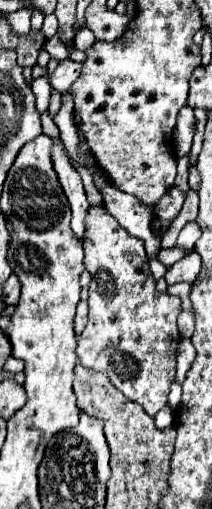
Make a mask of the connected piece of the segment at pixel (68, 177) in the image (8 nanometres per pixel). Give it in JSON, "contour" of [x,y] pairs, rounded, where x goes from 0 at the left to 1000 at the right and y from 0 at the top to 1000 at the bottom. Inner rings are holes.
{"contour":[[[250,271],[250,291],[241,291],[241,306],[250,306],[250,330],[278,346],[278,358],[297,365],[297,377],[335,401],[344,413],[344,432],[335,432],[335,448],[363,460],[373,472],[392,472],[392,420],[410,417],[410,389],[401,389],[401,373],[392,373],[392,358],[373,338],[344,330],[335,314],[316,310],[307,287],[288,271]]]}

